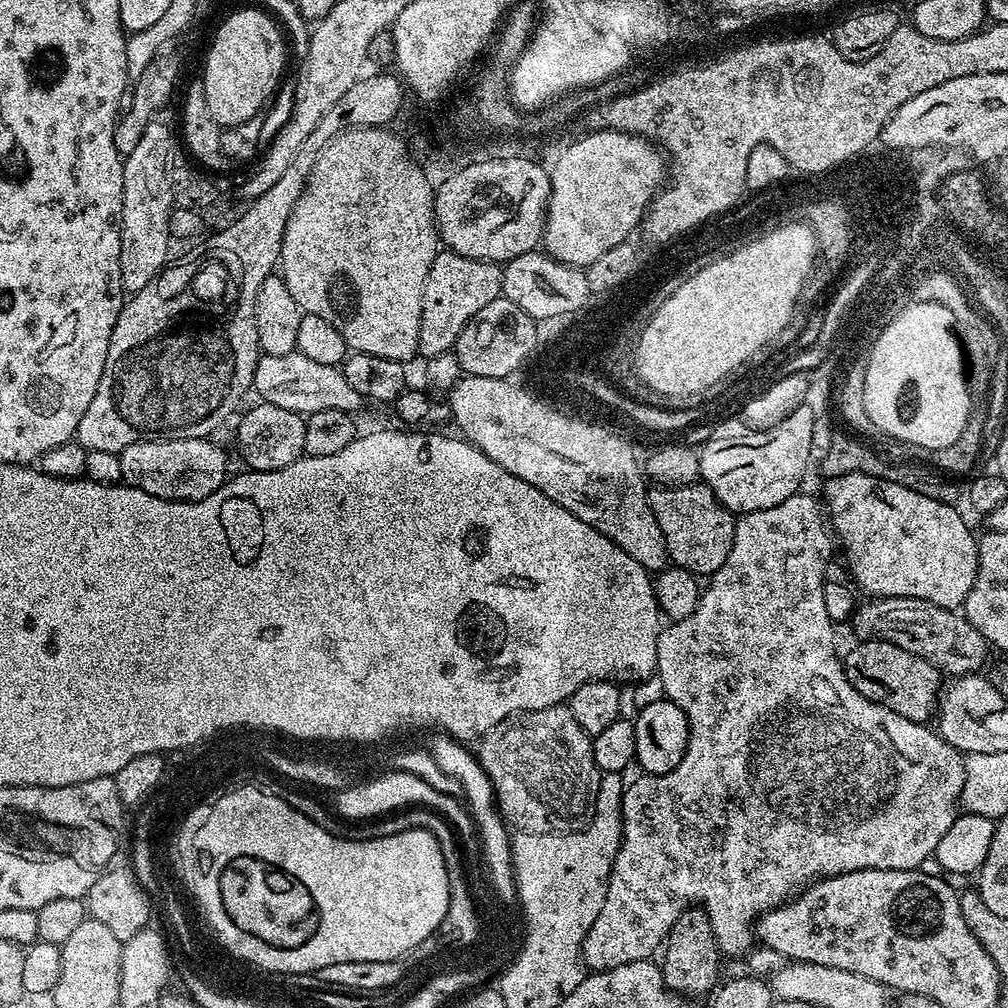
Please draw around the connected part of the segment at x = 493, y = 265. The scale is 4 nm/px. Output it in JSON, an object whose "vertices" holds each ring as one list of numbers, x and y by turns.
{"vertices":[[451,250,437,251,434,266,426,278,426,290,422,294,422,318,420,319,419,355,424,358,451,353,456,347,458,334,486,306,486,302,501,299,504,273,499,263,491,260,475,260]]}

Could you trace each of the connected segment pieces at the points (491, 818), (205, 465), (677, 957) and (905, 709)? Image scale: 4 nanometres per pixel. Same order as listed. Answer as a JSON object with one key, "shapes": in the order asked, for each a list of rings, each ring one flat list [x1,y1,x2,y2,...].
{"shapes":[[[444,738,440,744,441,752,438,752,438,759,443,768,449,769,456,777,462,789,462,796,465,800,468,812,472,819,477,819,483,829,484,845,487,847,487,858,491,865,492,873,495,875,495,884,499,887,499,892,503,897,517,897,516,875,512,873,512,841,510,839,510,829,504,822,499,808,496,807,496,795,492,789,492,783,488,780,488,775,479,759,467,752,463,743,451,738]],[[149,438,134,442,118,453,122,474,120,480,129,484,131,488,146,490,146,494,154,494,158,498,167,500,201,500,214,490,218,490,229,479,228,456,215,444,215,439,203,440,202,438,185,438,171,440,169,438]],[[703,907,688,908,680,915,678,922,674,922,672,932,662,948,663,956,664,985,672,992,687,998,687,996,700,996,703,992,710,991,709,993,711,993,717,987,716,979,720,976,722,953,716,941,710,918]],[[862,640,853,643,848,653,843,653,842,663,848,681,868,700,886,706,902,718,919,724,928,724,934,716,934,705,942,695,942,673,930,662,902,650,885,640]]]}

